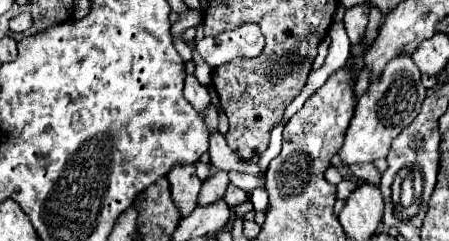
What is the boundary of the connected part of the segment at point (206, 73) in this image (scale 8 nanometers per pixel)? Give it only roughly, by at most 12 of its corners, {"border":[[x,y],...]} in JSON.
{"border":[[185,41],[193,51],[195,77],[201,85],[211,85],[211,69],[197,55],[195,41]]}

